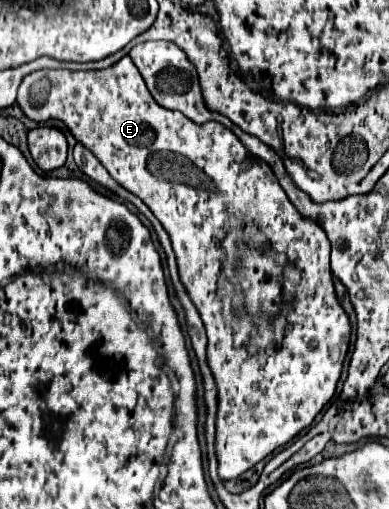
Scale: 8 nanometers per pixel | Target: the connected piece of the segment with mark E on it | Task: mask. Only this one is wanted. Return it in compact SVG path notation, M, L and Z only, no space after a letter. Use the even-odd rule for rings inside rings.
M128 55L112 67L100 71L34 71L26 75L18 87L18 105L32 121L64 121L70 133L100 159L106 171L122 187L138 195L168 231L178 259L180 279L186 285L192 303L200 311L208 333L208 365L218 385L216 453L220 477L224 481L240 477L266 455L292 441L302 429L310 427L314 417L322 411L322 407L332 399L336 391L336 383L342 373L342 361L348 351L350 325L344 309L334 295L334 281L330 277L330 243L322 237L322 229L318 227L318 223L304 221L298 215L298 211L282 191L278 179L274 177L272 169L264 161L252 157L238 141L238 137L224 125L216 121L196 125L180 111L160 107L152 99L142 75L138 73L136 65ZM230 215L244 223L242 231L246 239L253 240L253 235L258 231L264 233L268 241L265 246L276 253L284 253L286 259L290 259L294 265L300 265L302 271L302 279L298 283L298 299L294 306L288 308L286 315L284 339L282 343L260 351L260 355L250 355L246 347L234 347L234 331L226 325L222 303L216 297L222 259L226 257L226 251L220 243L228 235Z

